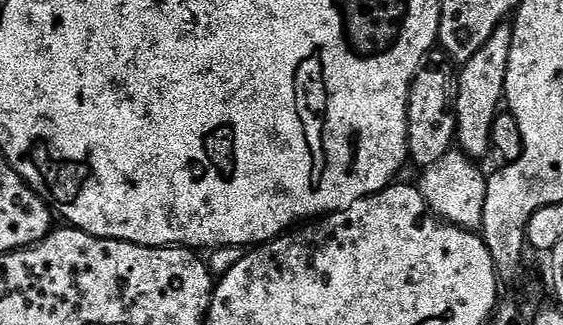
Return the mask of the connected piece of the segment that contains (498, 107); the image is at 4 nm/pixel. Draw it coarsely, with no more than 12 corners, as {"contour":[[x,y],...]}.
{"contour":[[512,22],[459,67],[456,142],[473,160],[492,150],[504,102]]}

